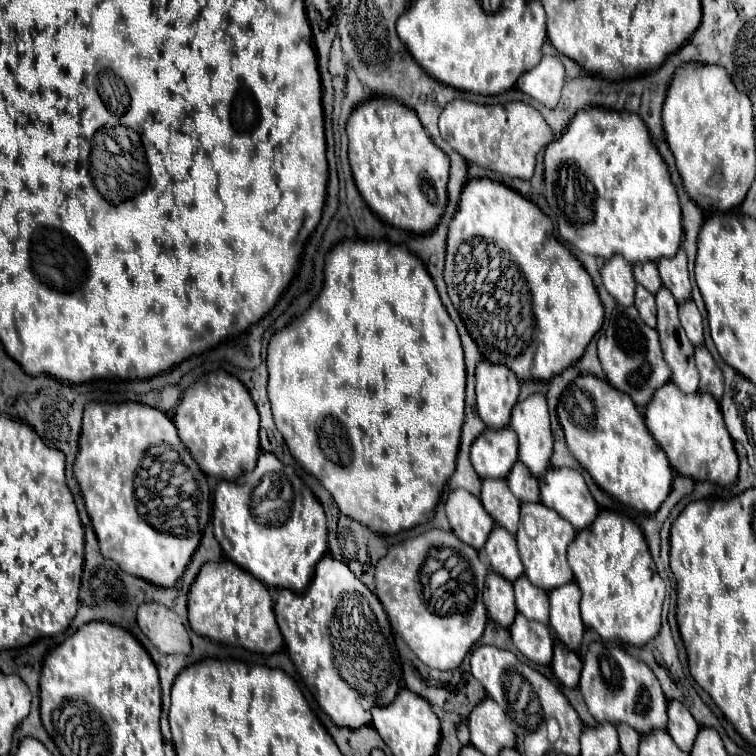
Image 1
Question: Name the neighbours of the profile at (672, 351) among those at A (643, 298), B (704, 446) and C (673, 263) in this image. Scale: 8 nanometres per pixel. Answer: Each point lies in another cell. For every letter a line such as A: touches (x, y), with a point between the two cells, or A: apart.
A: touches (656, 311)
B: touches (680, 390)
C: touches (671, 294)

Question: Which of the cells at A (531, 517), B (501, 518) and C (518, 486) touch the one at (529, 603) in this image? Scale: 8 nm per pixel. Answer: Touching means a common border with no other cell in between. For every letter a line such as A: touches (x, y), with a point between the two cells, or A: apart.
A: touches (534, 584)
B: apart
C: apart

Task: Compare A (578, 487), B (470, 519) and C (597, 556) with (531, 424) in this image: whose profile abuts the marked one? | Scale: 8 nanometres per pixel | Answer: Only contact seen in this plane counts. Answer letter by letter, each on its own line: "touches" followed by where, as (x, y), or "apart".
A: touches (544, 472)
B: apart
C: apart

